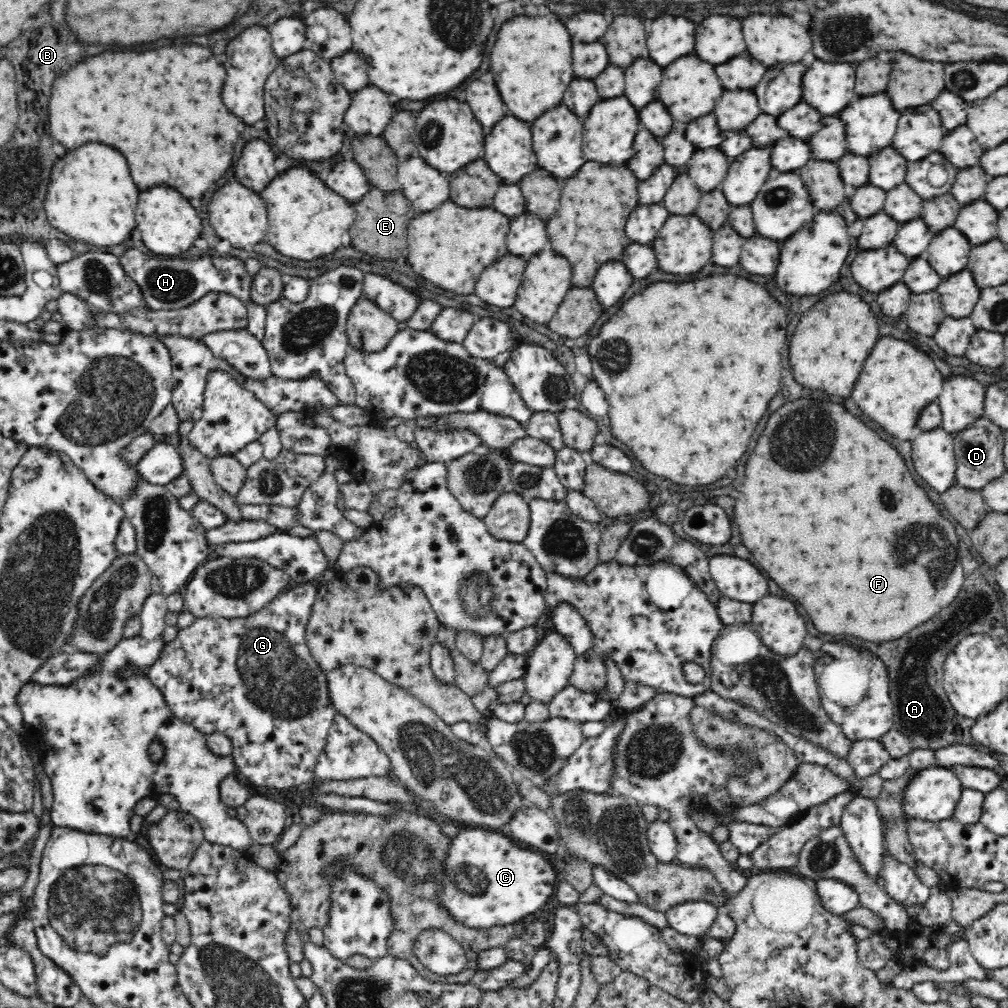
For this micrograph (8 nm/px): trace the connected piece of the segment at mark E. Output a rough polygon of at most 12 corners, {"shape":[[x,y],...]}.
{"shape":[[374,186],[355,207],[356,250],[394,260],[418,216],[401,188]]}

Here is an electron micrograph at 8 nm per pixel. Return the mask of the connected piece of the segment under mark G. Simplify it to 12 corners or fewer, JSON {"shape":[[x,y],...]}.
{"shape":[[317,588],[195,618],[147,676],[238,770],[316,779],[339,714],[307,646]]}

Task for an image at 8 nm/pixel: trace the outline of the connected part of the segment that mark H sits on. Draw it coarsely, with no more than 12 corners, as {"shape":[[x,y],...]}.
{"shape":[[128,248],[122,268],[147,308],[178,310],[209,292],[237,296],[247,331],[265,335],[245,261],[152,258]]}

